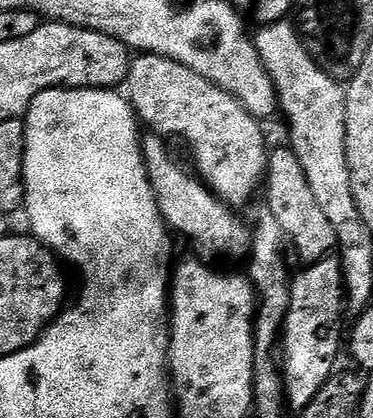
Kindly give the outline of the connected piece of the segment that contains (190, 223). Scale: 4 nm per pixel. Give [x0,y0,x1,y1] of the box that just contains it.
[142,136,250,258]

